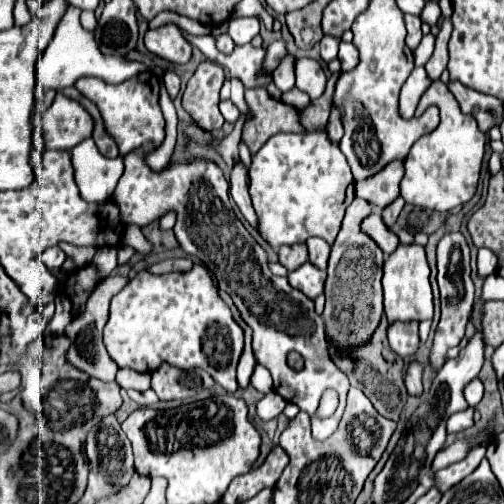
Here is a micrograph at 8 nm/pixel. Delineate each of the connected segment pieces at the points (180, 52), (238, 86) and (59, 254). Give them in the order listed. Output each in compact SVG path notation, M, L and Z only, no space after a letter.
M173 24L161 26L157 30L147 30L145 46L151 54L157 54L159 58L175 64L185 64L191 60L191 44Z
M231 78L231 100L241 110L241 114L247 116L247 104L243 100L243 92L245 92L245 86L237 78Z
M53 246L41 254L41 260L47 268L59 268L65 262L65 252L59 246Z

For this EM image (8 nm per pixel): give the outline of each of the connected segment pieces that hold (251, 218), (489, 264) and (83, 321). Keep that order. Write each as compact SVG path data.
M237 164L233 170L231 170L231 178L229 178L229 194L233 196L235 204L239 206L241 214L245 216L245 220L257 228L257 214L251 206L251 198L249 198L249 190L247 190L247 170L243 164Z
M481 248L479 256L477 256L477 268L479 268L481 276L489 276L489 274L497 272L497 256L489 248Z
M116 275L103 278L103 280L99 282L99 286L95 288L95 292L91 294L91 298L87 300L85 312L83 312L81 316L73 318L71 324L65 328L65 334L67 334L67 336L71 338L71 342L73 342L71 348L69 348L69 354L67 354L69 362L73 362L73 366L81 364L81 366L77 366L77 368L81 368L83 372L87 372L87 374L91 374L91 376L95 376L95 378L99 378L99 380L105 380L105 382L115 380L115 374L117 374L119 366L109 358L109 354L107 354L107 350L105 350L105 346L103 346L103 326L107 324L107 318L109 318L109 302L111 302L111 298L113 298L125 284L127 284L127 278L125 278L125 276Z

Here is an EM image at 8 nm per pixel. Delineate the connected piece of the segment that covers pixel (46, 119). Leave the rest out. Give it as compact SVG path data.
M57 94L51 108L41 112L41 134L45 150L71 150L93 132L93 118L75 100Z

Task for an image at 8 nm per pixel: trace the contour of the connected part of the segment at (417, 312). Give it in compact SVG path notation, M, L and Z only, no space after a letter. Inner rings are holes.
M399 244L399 248L393 254L389 254L389 258L385 260L385 266L383 266L383 294L385 294L385 316L387 316L389 324L391 322L409 322L409 320L421 322L421 320L433 318L433 292L431 292L431 284L429 284L429 264L427 264L423 246Z

